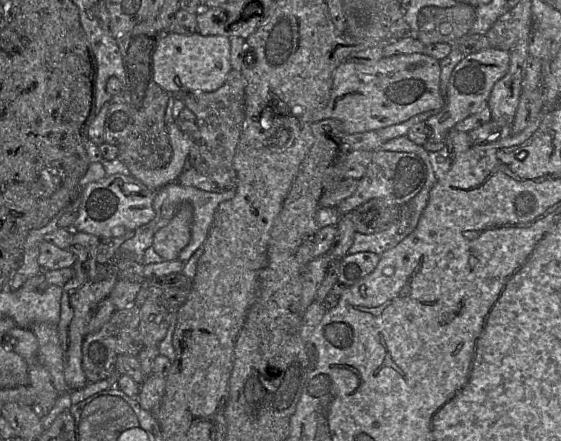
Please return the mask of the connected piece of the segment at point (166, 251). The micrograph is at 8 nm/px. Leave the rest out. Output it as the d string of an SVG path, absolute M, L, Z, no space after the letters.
M182 203L171 221L155 233L152 247L164 261L178 259L191 239L192 222L192 205Z

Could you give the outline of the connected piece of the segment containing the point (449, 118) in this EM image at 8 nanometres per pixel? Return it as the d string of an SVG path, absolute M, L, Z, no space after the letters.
M492 46L464 56L451 72L443 108L424 122L427 125L427 141L445 143L446 135L458 122L486 106L494 84L507 73L509 64L508 52Z

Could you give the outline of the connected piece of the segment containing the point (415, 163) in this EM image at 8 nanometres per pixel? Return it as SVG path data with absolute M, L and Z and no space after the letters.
M374 151L372 160L364 176L359 180L355 192L337 206L340 214L346 215L370 199L381 199L401 207L411 201L423 188L427 179L427 169L423 160L415 153Z

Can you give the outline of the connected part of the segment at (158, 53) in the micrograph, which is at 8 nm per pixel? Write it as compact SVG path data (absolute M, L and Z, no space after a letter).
M165 32L154 54L154 80L167 93L213 92L231 71L230 39L224 36L180 35Z

